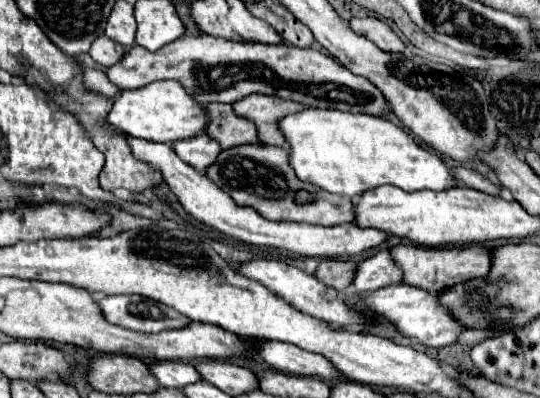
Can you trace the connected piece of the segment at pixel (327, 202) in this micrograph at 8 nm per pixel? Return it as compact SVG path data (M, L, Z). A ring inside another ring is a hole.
M244 144L222 150L216 162L208 166L206 176L218 188L228 192L238 206L254 208L266 220L304 222L320 226L352 222L352 200L296 180L296 174L292 172L292 168L288 168L288 148L268 144Z

